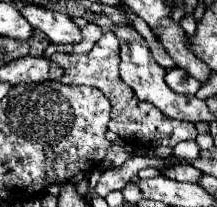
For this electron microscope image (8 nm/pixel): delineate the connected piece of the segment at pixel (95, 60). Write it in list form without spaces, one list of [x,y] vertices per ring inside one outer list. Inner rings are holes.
[[[105,30],[105,36],[93,46],[91,52],[87,54],[57,54],[53,56],[53,62],[59,64],[65,74],[61,78],[63,84],[91,84],[99,88],[107,100],[111,102],[111,122],[109,130],[119,134],[127,144],[137,146],[137,148],[155,148],[155,146],[175,146],[181,140],[195,140],[197,130],[191,122],[177,122],[167,116],[163,116],[153,104],[137,100],[137,96],[123,84],[119,76],[119,40],[113,32]]]

